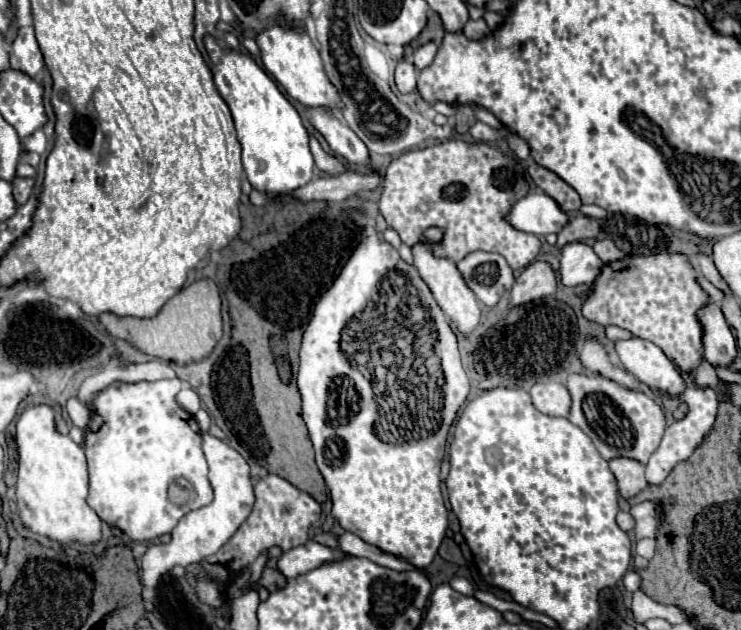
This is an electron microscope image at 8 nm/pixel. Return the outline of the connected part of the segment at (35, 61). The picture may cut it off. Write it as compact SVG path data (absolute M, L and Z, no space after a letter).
M31 26L19 28L19 36L13 42L11 68L19 70L31 78L35 78L39 74L39 70L43 68L43 54L39 50L39 44L35 40L35 32Z

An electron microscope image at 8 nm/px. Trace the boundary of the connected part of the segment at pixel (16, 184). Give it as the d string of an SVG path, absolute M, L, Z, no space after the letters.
M15 178L11 184L13 184L13 198L15 198L15 202L19 206L25 204L29 200L31 192L33 192L33 186L35 186L33 178Z

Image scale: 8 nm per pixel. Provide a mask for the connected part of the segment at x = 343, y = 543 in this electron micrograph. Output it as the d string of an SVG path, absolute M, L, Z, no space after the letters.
M343 532L343 534L339 536L339 546L341 546L343 552L347 552L347 554L351 554L351 556L367 558L367 560L379 564L379 566L385 566L385 568L391 568L391 570L397 570L397 572L419 570L419 568L415 568L411 562L407 562L407 560L403 560L403 558L395 558L393 554L383 552L381 548L363 542L359 536L355 536L355 534L351 534L351 532Z

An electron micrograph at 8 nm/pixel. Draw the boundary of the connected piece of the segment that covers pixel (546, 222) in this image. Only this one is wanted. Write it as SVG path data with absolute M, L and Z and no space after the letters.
M533 192L513 206L513 210L507 214L507 220L519 230L545 236L549 232L561 232L567 226L569 216L551 196Z

